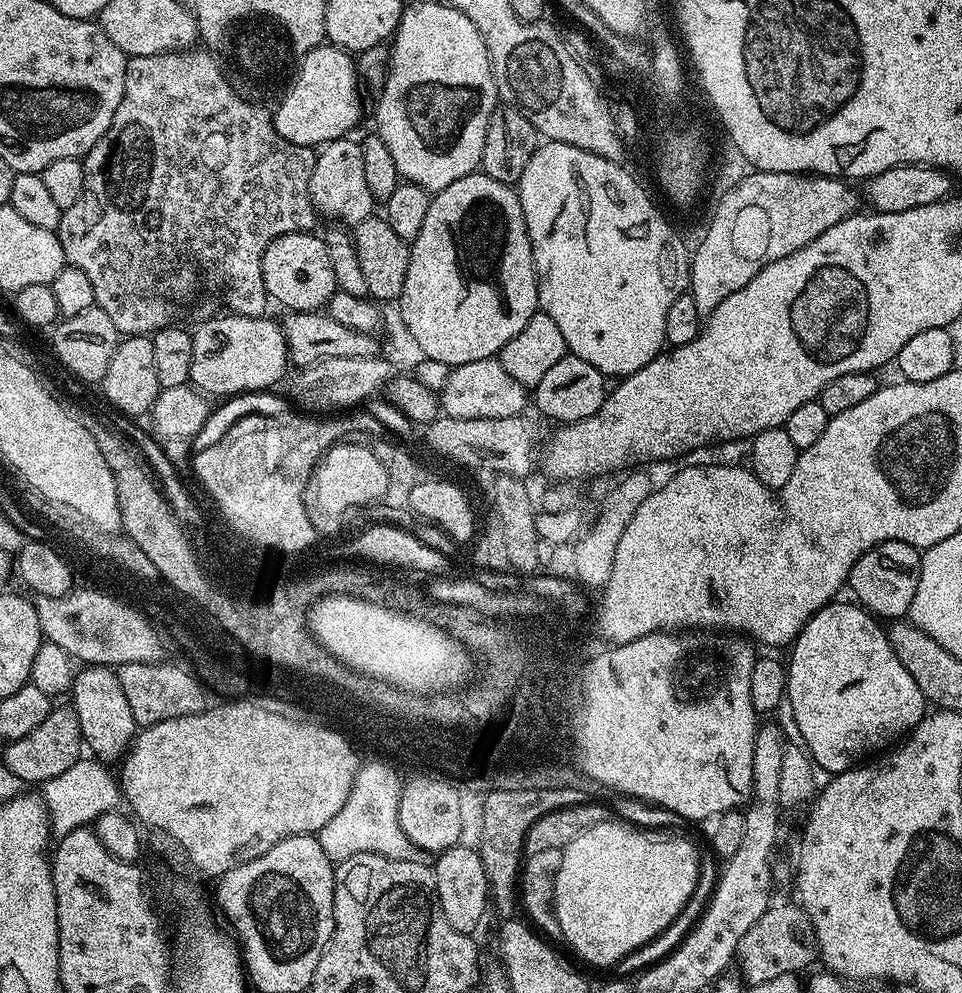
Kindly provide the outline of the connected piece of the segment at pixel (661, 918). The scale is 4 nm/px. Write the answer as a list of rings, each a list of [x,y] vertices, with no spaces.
[[[614,818],[610,822],[602,822],[602,826],[590,826],[586,834],[578,834],[574,842],[570,842],[562,850],[562,866],[558,866],[558,878],[556,879],[556,917],[560,927],[560,935],[563,943],[568,943],[582,959],[588,964],[597,964],[598,967],[615,966],[621,958],[630,955],[634,950],[638,950],[644,944],[649,944],[656,936],[661,936],[678,918],[678,914],[686,906],[690,894],[694,894],[696,879],[700,873],[700,857],[698,848],[695,848],[684,836],[660,836],[656,832],[651,832],[648,828],[635,828],[632,824],[623,824],[620,818]]]

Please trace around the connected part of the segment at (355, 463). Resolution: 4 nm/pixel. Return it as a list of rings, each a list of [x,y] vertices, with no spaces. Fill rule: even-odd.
[[[336,444],[312,471],[312,476],[308,479],[308,485],[304,491],[304,505],[309,514],[316,514],[316,511],[320,511],[324,516],[340,516],[351,508],[360,508],[363,504],[370,503],[371,500],[379,501],[387,488],[387,471],[383,469],[382,462],[375,457],[371,447],[362,444]]]

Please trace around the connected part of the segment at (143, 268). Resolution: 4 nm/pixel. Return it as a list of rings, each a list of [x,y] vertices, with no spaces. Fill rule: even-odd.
[[[180,51],[133,56],[126,66],[126,86],[122,102],[118,102],[114,122],[110,122],[106,134],[102,134],[88,155],[83,157],[82,194],[74,206],[61,211],[58,235],[64,259],[71,267],[82,270],[86,278],[90,278],[94,285],[95,307],[106,310],[110,322],[114,322],[114,326],[124,336],[143,336],[175,325],[184,307],[200,291],[209,292],[212,296],[220,296],[225,292],[229,302],[236,307],[233,309],[237,316],[263,316],[269,311],[267,308],[270,305],[266,282],[262,278],[262,254],[266,254],[266,246],[270,246],[270,242],[282,234],[311,232],[317,227],[318,213],[310,198],[310,174],[314,174],[315,161],[316,152],[313,149],[286,142],[286,138],[282,138],[282,134],[278,134],[272,125],[272,119],[265,119],[264,113],[237,100],[221,79],[217,65],[208,56],[184,56]]]

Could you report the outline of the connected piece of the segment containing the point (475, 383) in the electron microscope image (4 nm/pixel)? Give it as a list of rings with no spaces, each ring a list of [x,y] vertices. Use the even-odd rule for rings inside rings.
[[[496,358],[455,365],[438,395],[443,415],[454,418],[510,418],[521,415],[530,404],[529,389],[514,382]]]

